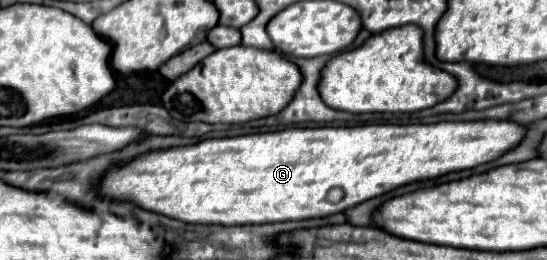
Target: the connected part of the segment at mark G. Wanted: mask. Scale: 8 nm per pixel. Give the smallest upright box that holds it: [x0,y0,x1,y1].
[100,120,528,226]

